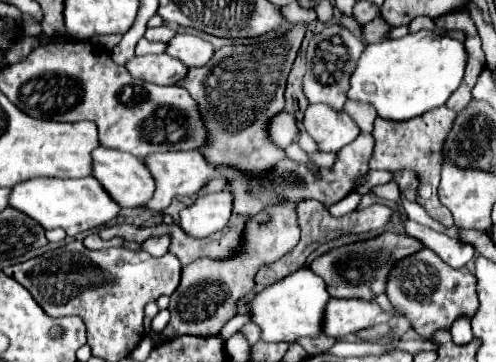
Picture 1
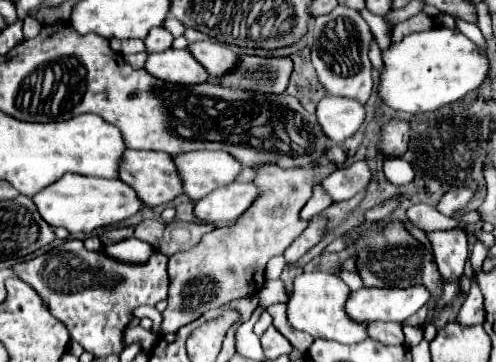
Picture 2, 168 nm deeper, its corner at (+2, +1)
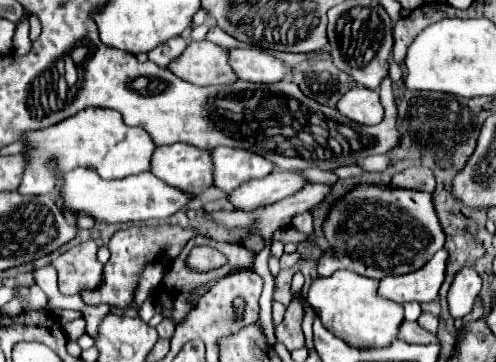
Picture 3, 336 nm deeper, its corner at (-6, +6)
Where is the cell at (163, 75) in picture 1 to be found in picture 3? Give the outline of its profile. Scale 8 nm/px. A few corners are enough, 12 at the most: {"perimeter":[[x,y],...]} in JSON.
{"perimeter":[[192,41],[172,73],[198,87],[232,85],[228,49]]}

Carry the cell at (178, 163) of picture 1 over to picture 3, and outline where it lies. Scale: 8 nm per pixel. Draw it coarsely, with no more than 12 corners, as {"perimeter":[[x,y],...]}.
{"perimeter":[[218,147],[214,185],[232,193],[266,177],[272,161],[248,149]]}

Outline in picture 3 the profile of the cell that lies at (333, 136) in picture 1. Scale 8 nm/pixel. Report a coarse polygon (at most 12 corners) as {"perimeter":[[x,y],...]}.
{"perimeter":[[352,87],[338,101],[348,119],[376,125],[384,119],[378,91]]}

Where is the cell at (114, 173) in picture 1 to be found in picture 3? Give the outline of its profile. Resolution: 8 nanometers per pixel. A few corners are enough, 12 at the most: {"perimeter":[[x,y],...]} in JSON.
{"perimeter":[[162,145],[156,177],[196,195],[212,185],[212,155]]}

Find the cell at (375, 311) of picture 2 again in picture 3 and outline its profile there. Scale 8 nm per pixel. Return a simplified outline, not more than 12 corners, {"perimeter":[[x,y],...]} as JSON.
{"perimeter":[[448,249],[422,269],[380,281],[392,301],[428,303],[446,277]]}

